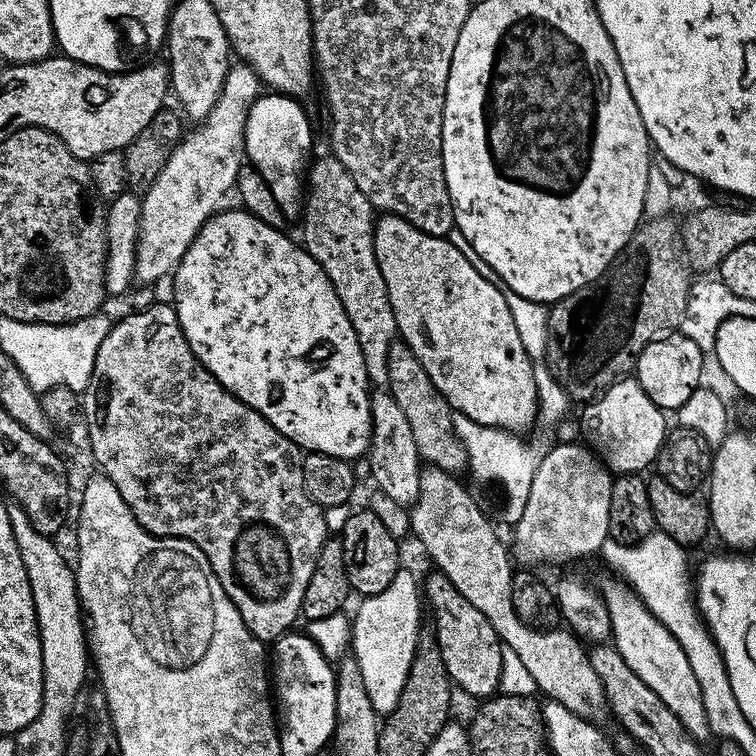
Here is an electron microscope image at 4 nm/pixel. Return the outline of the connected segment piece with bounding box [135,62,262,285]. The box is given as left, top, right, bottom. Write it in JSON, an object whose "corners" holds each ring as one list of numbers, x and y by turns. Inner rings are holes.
{"corners":[[236,62,231,65,224,79,218,102,210,110,210,114,199,125,197,132,192,132,181,139,180,144,170,154,170,162,162,166,162,174,154,178,154,182,143,193,140,203,140,229,136,243,136,274,140,284,155,284,158,278,172,276,180,264,180,259,194,242,198,230,215,216,227,192,236,187,236,175,240,167,246,163,244,151,244,123,248,117,248,107,262,94,260,77,249,64]]}

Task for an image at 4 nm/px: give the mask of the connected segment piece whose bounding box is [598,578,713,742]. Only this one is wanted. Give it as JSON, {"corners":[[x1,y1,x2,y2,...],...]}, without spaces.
{"corners":[[611,578,604,585,599,585,598,591,604,597,606,610,610,612,612,623,611,643,626,658,626,666,642,678,658,698,682,722,682,726,696,740,707,741,707,736,713,735,710,722,706,718,706,706,702,702,702,689,698,686,698,678,694,678,694,670,690,670,690,658,686,658,686,650,678,646,678,638,650,614,650,610,640,601,640,597,619,578]]}

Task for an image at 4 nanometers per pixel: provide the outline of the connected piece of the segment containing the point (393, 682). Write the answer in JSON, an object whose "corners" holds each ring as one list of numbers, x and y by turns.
{"corners":[[401,570,396,573,394,582,390,582,390,586,382,590,382,594,363,597,359,603,360,609,356,612,356,618,354,616,351,621,350,652,360,667,362,682,366,686,366,694,370,694,372,709,377,714,389,714,396,708,410,674,422,629,422,600,418,595,418,580,407,570]]}

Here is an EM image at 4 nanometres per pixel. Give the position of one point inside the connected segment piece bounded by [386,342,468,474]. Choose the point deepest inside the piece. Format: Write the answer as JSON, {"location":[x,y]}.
{"location":[431,419]}

